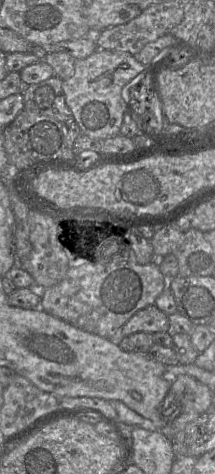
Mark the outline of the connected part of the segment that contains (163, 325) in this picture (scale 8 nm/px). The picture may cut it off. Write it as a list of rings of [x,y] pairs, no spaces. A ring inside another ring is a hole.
[[[150,305],[136,312],[109,340],[119,345],[122,339],[137,332],[157,333],[169,329],[168,316],[155,305]]]

